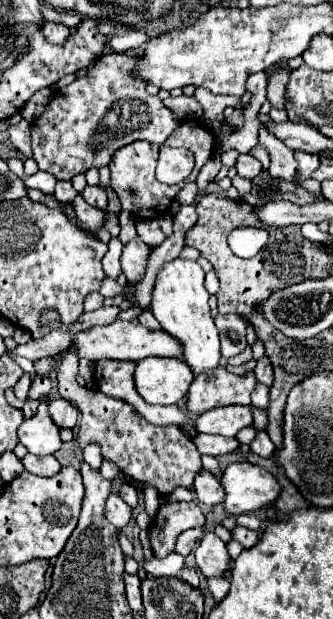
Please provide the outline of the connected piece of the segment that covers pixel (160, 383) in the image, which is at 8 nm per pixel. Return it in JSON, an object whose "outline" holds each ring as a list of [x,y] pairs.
{"outline":[[[147,357],[137,363],[135,387],[139,395],[153,405],[175,405],[179,403],[195,375],[183,359]]]}

